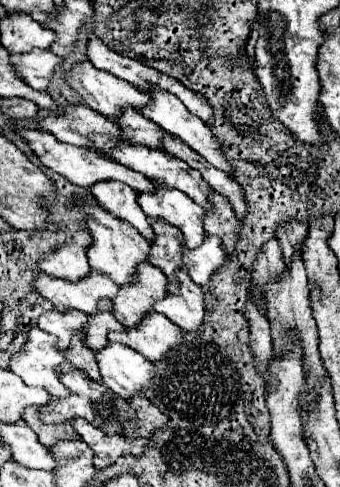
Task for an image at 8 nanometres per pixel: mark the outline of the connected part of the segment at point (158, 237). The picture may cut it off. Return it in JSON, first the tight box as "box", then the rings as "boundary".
{"box":[148,218,182,294],"boundary":[[[152,218],[150,224],[154,228],[154,240],[150,242],[148,262],[166,274],[168,292],[177,294],[179,284],[174,280],[174,270],[182,268],[182,236],[178,236],[174,228],[166,228],[162,220]]]}

